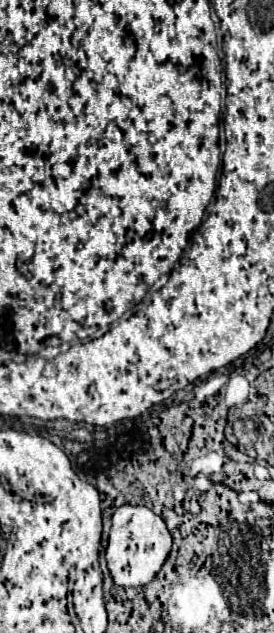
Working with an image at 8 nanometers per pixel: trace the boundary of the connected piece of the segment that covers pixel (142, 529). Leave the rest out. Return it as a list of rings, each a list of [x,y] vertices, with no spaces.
[[[121,505],[113,513],[113,527],[107,545],[107,567],[113,575],[115,585],[121,587],[147,585],[161,571],[169,551],[171,551],[171,533],[167,531],[165,521],[151,509],[141,505]]]

